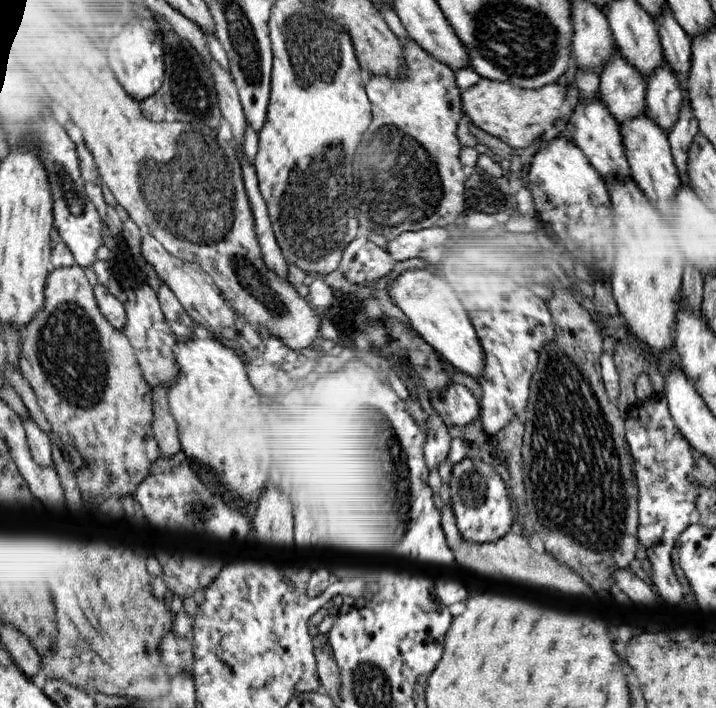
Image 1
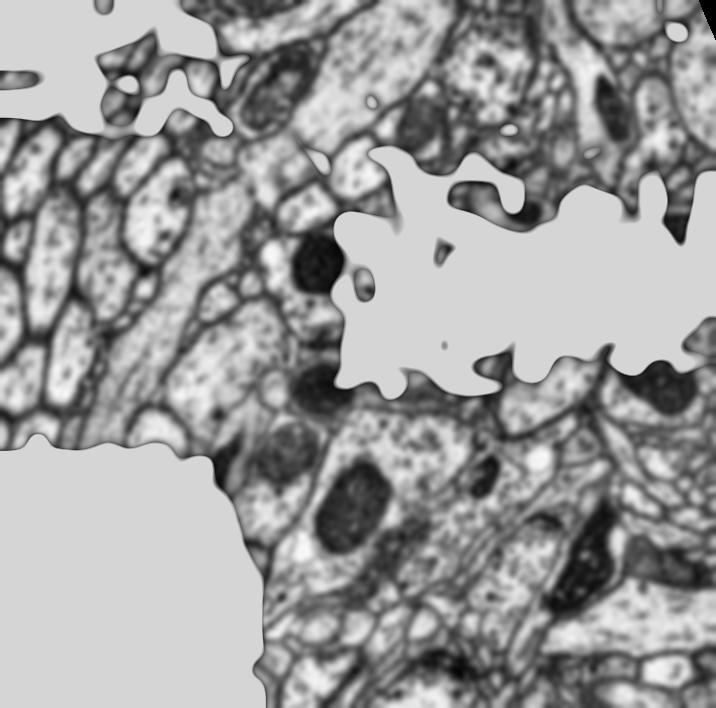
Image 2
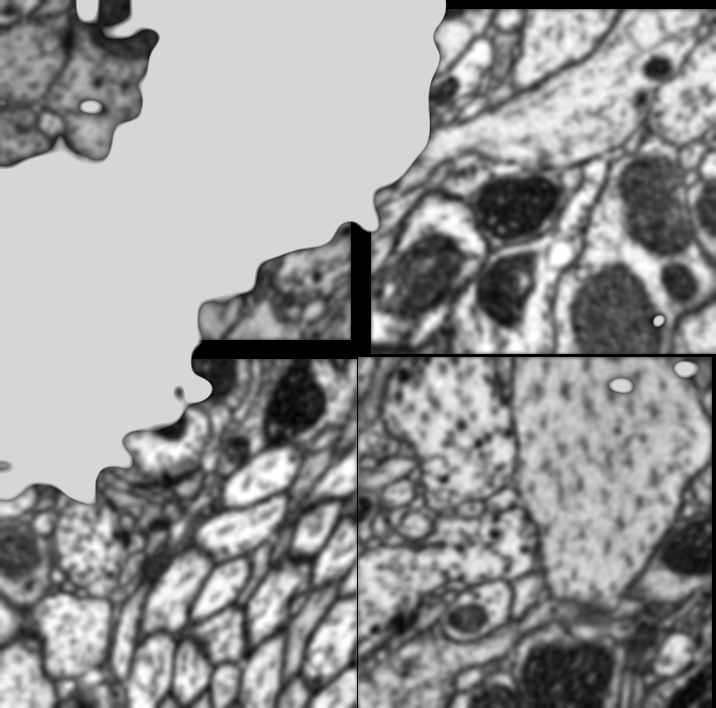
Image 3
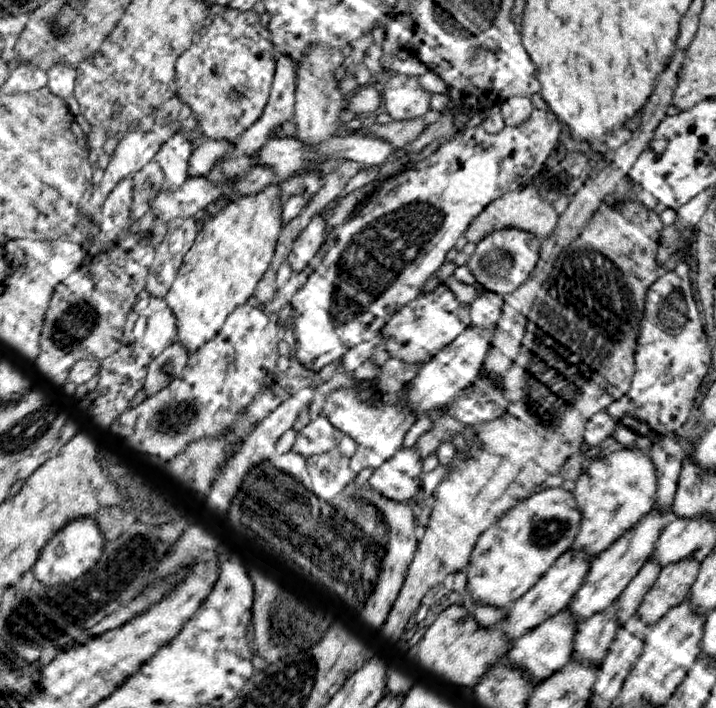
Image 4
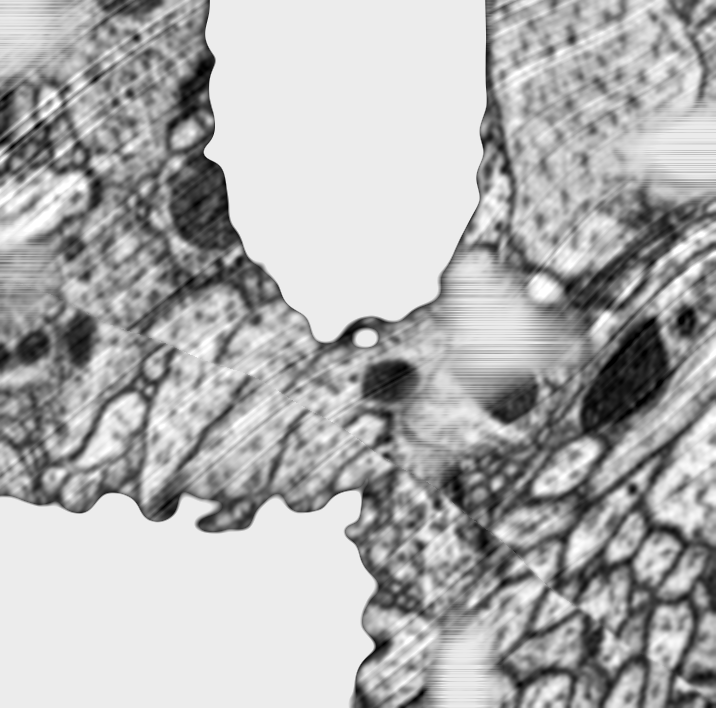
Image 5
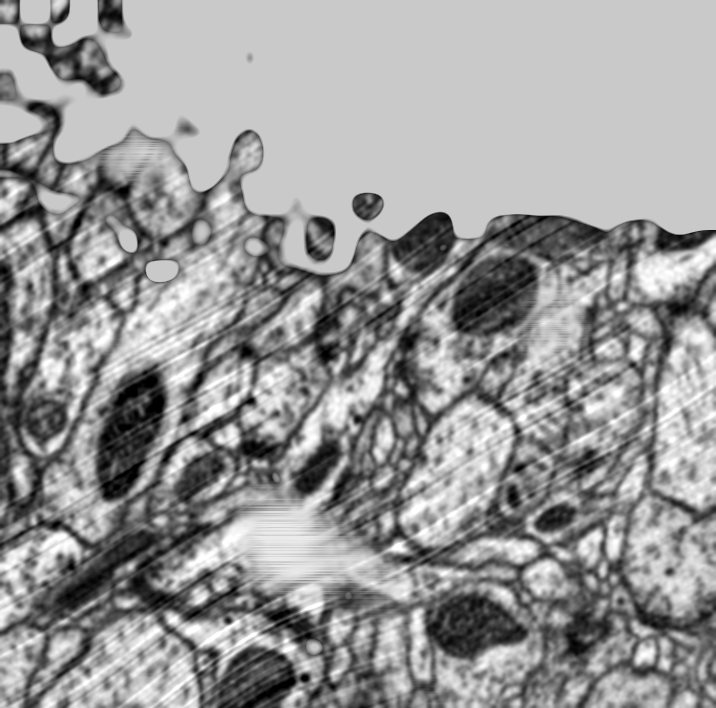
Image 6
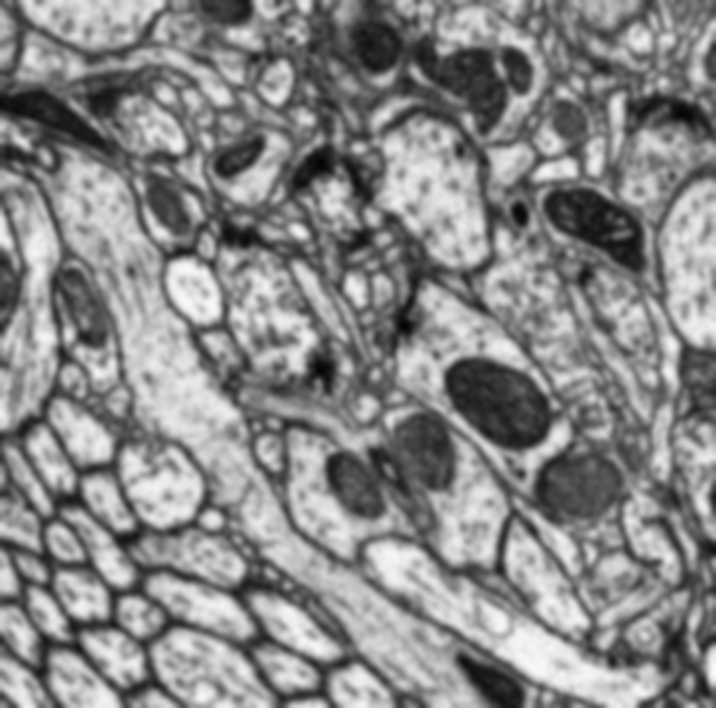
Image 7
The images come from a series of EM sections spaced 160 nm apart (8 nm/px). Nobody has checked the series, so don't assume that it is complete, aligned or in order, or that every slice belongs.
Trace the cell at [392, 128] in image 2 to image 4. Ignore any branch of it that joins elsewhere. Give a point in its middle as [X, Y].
[502, 262]

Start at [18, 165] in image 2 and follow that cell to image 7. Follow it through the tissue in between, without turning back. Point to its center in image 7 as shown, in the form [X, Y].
[77, 588]

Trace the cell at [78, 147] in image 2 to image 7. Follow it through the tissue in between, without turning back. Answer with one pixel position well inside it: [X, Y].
[62, 544]

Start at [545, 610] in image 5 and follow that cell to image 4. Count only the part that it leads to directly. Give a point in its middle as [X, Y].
[693, 538]

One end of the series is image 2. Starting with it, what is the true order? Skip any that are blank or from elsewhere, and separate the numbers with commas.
2, 7, 6, 4, 1, 3, 5

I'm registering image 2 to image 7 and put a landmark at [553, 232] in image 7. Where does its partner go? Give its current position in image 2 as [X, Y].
[567, 487]

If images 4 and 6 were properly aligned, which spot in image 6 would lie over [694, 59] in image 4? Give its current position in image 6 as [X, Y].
[22, 657]

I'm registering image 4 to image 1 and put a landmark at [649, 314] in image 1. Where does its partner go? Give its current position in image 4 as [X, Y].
[620, 488]

